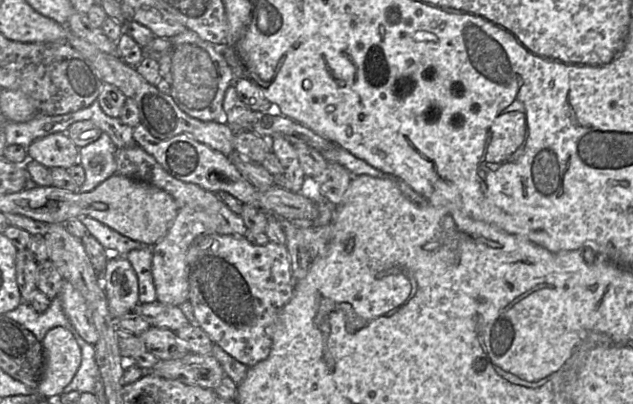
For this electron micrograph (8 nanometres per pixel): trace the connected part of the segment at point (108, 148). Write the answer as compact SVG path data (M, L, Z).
M104 132L96 141L79 148L78 163L84 169L85 181L76 192L91 191L116 174L116 149L111 138Z

